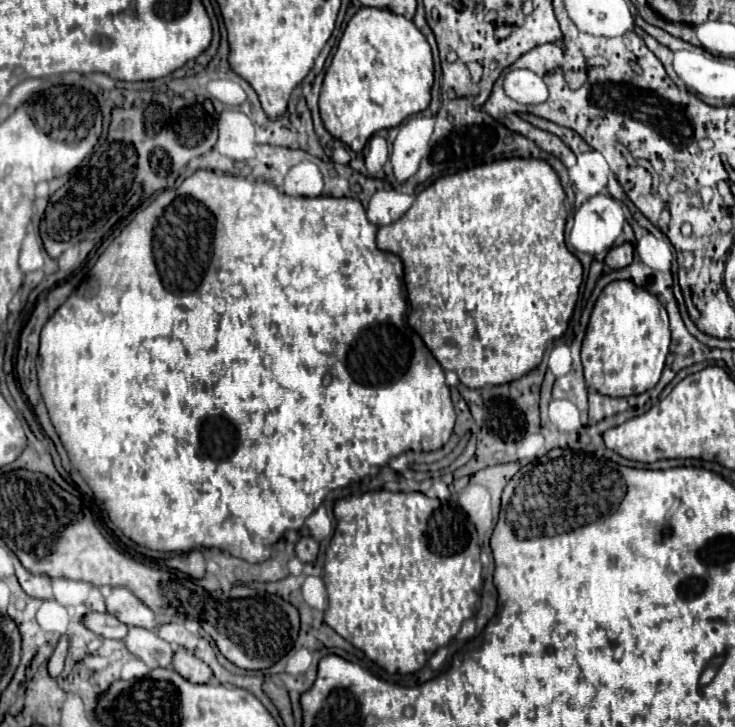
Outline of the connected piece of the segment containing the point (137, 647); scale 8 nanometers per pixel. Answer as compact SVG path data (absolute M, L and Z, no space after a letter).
M130 628L128 636L124 638L124 644L132 654L136 654L148 668L172 668L174 648L160 640L160 636L152 630L144 628Z

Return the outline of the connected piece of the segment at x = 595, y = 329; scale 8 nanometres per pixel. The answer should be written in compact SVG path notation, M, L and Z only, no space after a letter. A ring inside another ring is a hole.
M630 280L610 282L592 310L582 342L584 378L590 388L606 396L642 394L658 384L670 344L669 317L658 298Z

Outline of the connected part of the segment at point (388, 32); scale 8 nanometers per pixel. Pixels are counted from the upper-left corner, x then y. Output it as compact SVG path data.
M360 8L348 22L330 68L326 70L320 92L320 116L326 130L350 146L354 152L362 152L372 134L400 126L408 116L418 114L430 106L430 90L434 84L434 58L428 40L412 24L412 20L392 14L380 8Z

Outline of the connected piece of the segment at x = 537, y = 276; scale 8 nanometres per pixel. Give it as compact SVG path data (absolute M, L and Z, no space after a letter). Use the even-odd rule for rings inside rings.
M508 158L492 164L482 164L452 176L442 176L434 184L430 184L426 190L418 194L410 210L396 220L394 224L382 226L378 230L378 248L384 252L392 252L400 256L404 264L404 284L408 290L410 300L410 316L408 324L418 332L418 336L424 340L432 356L440 362L444 370L452 370L458 374L458 380L468 388L484 388L484 386L500 386L510 384L514 380L520 380L528 372L532 372L544 356L544 350L548 342L558 340L568 330L568 320L574 314L574 306L578 300L578 290L582 284L582 264L580 260L566 248L564 242L564 224L566 224L566 194L560 184L558 174L552 170L552 166L546 160L534 160L534 158Z

